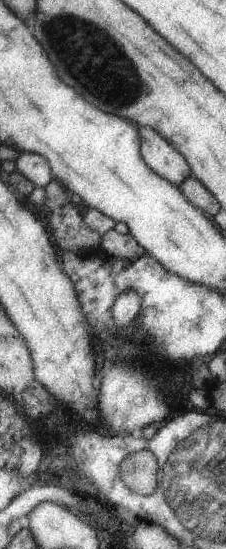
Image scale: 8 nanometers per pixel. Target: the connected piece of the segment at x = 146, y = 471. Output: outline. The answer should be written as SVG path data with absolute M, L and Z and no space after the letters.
M149 450L127 454L119 464L122 482L131 491L150 494L157 482L157 458Z

